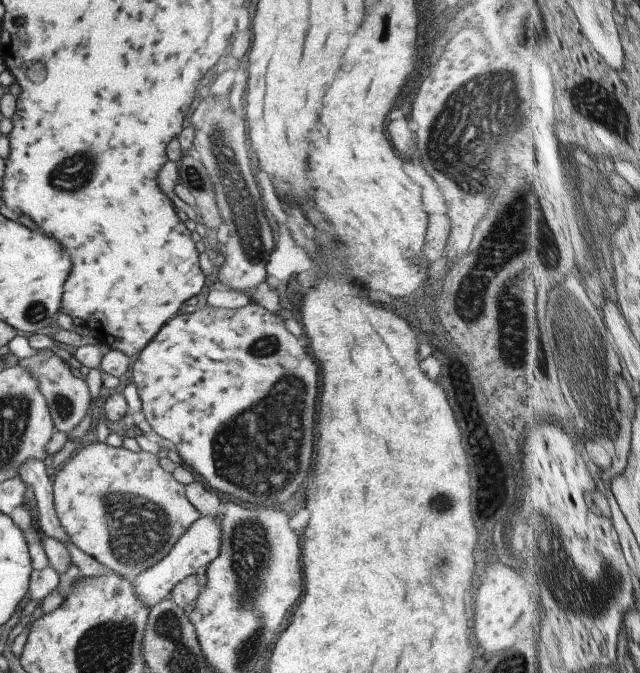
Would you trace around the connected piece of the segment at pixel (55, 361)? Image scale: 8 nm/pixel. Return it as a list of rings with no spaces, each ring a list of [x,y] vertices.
[[[50,348],[37,350],[37,354],[17,360],[17,366],[21,366],[23,370],[27,370],[27,374],[31,374],[37,384],[39,384],[39,392],[45,398],[45,404],[49,409],[52,423],[55,430],[67,435],[87,414],[89,406],[91,406],[91,394],[85,381],[81,378],[73,376],[69,367],[61,358],[57,357]]]

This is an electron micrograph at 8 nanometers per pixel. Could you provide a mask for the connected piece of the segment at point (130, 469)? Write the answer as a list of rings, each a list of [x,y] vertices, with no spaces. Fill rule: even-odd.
[[[94,443],[80,448],[51,474],[55,516],[69,542],[122,577],[131,578],[161,560],[179,536],[200,517],[185,498],[184,486],[173,478],[172,473],[161,469],[157,461],[158,458],[148,452],[134,453],[121,447]]]

